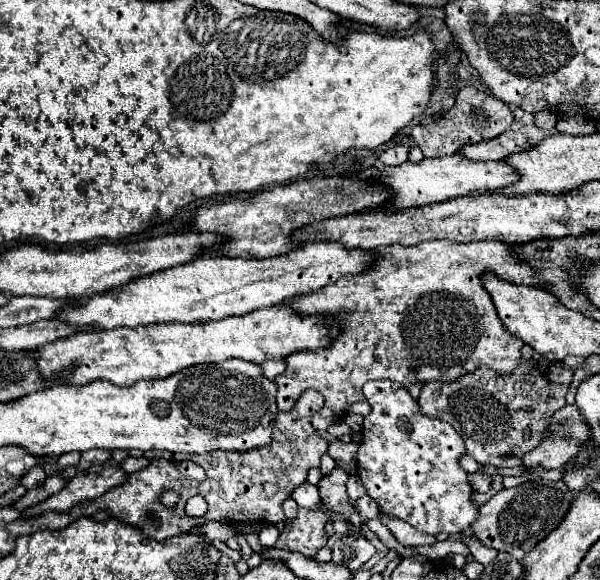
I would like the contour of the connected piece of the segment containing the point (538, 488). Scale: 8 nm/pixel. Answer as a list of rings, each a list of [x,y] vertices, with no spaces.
[[[533,480],[525,482],[523,486],[509,488],[497,492],[489,502],[485,502],[479,510],[479,518],[473,524],[475,536],[481,544],[509,552],[519,562],[523,556],[545,536],[549,536],[567,516],[571,504],[575,500],[575,492],[567,488],[565,482],[547,482],[547,480]]]

